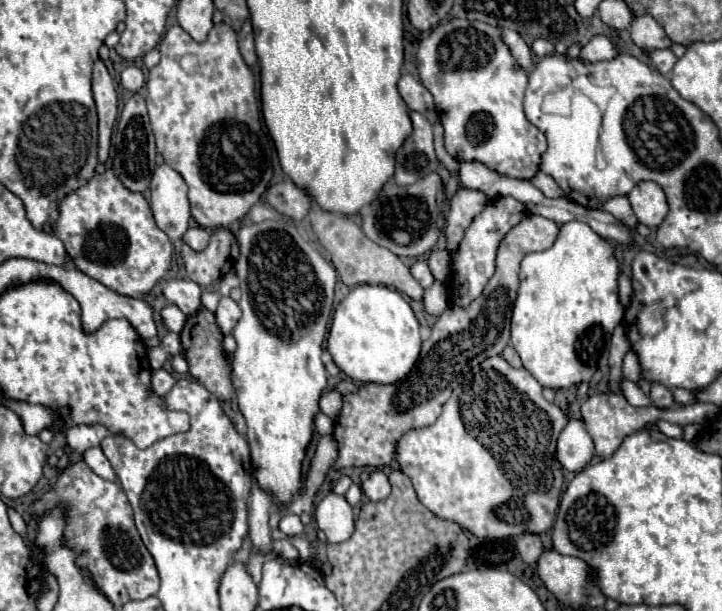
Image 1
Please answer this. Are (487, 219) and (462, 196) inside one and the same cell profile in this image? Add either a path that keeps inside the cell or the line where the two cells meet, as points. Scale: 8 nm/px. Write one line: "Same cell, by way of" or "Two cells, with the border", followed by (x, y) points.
Two cells, with the border (452, 256), (457, 252), (467, 227), (481, 213), (490, 200)

